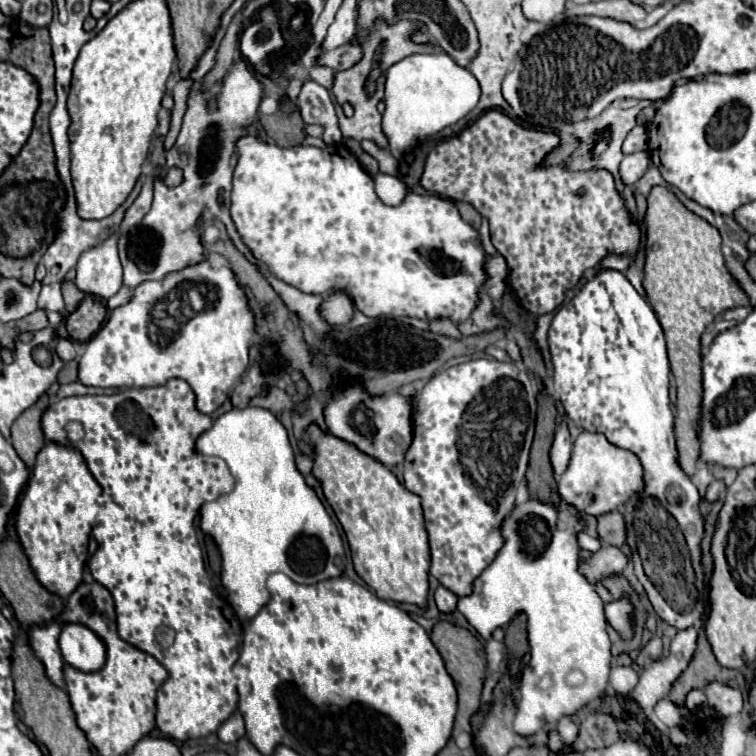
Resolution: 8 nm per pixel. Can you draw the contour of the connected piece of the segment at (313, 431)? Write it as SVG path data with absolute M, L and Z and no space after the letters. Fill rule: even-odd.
M316 425L308 427L308 433L316 451L312 473L322 481L324 497L344 527L352 563L360 579L378 599L412 603L426 609L430 591L430 545L424 529L420 497L400 485L388 467L360 453L350 443L336 439L330 433L322 433Z

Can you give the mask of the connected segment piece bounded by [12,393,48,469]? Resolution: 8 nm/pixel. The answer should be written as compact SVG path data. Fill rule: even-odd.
M44 393L28 411L24 411L12 425L12 447L26 463L28 469L34 467L34 459L42 445L46 443L42 433L42 413L48 409L48 393Z

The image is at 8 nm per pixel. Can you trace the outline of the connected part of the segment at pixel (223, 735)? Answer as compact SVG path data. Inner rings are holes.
M236 711L222 727L220 727L220 731L218 731L218 737L220 737L220 741L224 741L224 743L236 743L240 737L244 737L244 719L242 719L242 715Z

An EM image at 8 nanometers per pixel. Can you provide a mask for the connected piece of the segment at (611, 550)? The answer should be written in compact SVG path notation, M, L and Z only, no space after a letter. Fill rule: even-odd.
M602 547L588 561L580 563L580 571L584 571L586 579L594 585L600 577L622 573L628 565L628 555L620 547Z

